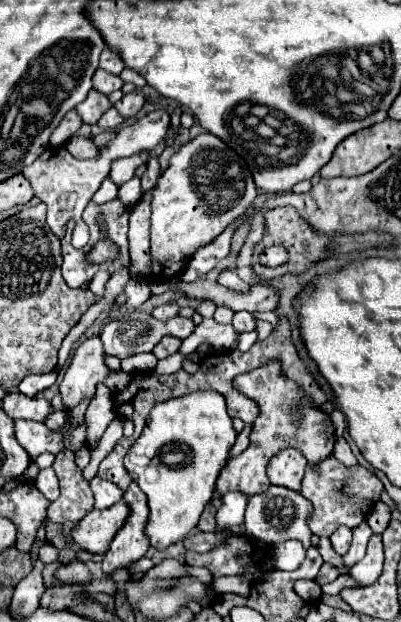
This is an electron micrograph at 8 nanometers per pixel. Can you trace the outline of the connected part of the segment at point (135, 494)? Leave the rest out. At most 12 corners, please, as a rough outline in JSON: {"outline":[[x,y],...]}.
{"outline":[[130,483],[130,515],[104,555],[104,573],[128,567],[150,547],[146,495]]}

